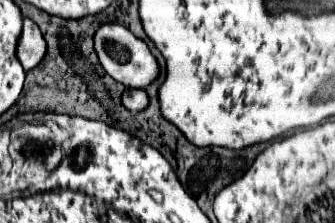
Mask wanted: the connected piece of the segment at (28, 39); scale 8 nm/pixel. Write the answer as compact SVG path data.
M24 19L16 55L18 55L24 71L32 71L34 67L38 67L46 55L46 41L44 41L38 25L30 19Z

